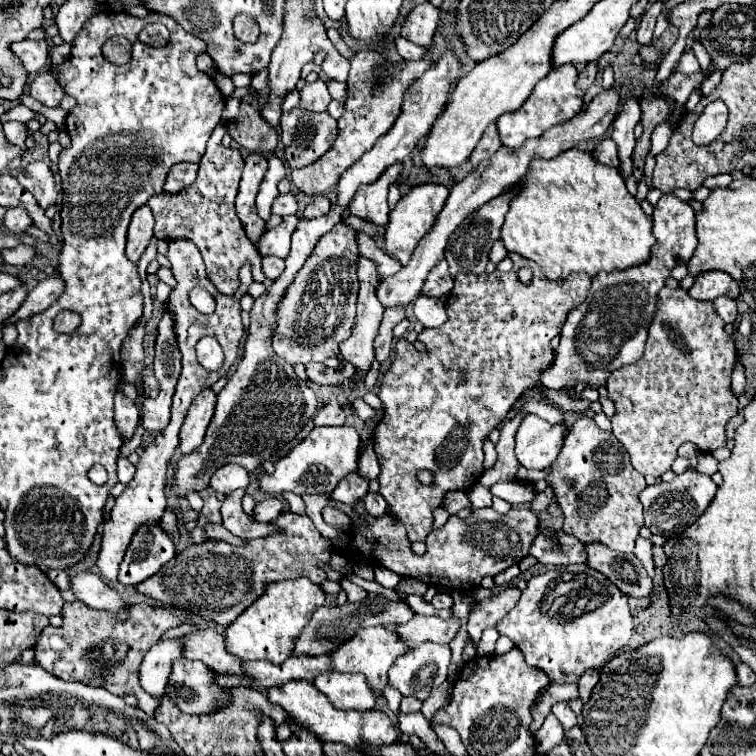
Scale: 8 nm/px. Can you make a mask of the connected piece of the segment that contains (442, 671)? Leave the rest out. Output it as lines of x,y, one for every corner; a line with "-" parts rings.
425,642
417,648
417,654
403,654
395,660
389,670
389,684
403,696
425,700
447,678
449,660
449,646

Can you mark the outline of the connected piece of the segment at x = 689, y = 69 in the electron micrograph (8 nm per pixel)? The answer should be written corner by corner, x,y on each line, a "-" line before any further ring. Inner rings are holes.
685,50
685,52
681,54
681,58
677,60
673,72
681,72
681,74
687,74
687,76
699,72
699,62
697,62
693,50

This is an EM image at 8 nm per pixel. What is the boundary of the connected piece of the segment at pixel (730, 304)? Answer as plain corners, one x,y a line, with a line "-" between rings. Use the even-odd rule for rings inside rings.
719,296
719,298
713,300
713,308
727,324
733,324
737,320
737,304
735,304
733,298

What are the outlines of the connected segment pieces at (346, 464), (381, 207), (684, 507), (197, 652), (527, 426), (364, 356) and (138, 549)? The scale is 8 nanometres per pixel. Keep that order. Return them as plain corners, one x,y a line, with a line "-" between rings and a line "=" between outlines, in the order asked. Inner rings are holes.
335,426
335,428
313,428
303,442
299,442
285,458
275,464
273,474
259,474
259,488
267,494
331,494
335,486
347,476
347,472
357,470
361,440
353,426
=
397,162
397,164
393,164
393,168
387,168
375,184
359,186
355,198
349,204
349,212
375,226
387,226
387,222
389,222
387,190
399,178
401,170
403,170
403,164
=
691,468
675,476
671,482
659,482
659,484
647,486
639,494
639,500
643,504
643,514
645,514
645,526
651,530
651,534
659,534
665,538
681,534
705,512
715,492
717,492
717,486
713,484
713,480
707,474
701,474
=
201,630
199,634
187,634
183,654
189,660
203,660
217,674
243,676
241,660
227,652
223,636
215,630
=
527,414
517,430
517,460
521,466
531,470
549,468
559,456
565,440
567,424
549,424
547,420
=
363,256
357,260
357,264
359,264
359,282
361,282
359,300
357,300
357,316
355,316
355,324
351,328
351,336
347,340
343,340
343,344
339,348
341,348
341,358
345,362
351,362
357,368
357,378
361,378
365,372
369,372
371,362
375,358
373,340
377,336
377,328
379,328
379,322
381,322
381,316
383,316
383,306
379,304
379,300
375,296
375,290
377,290
379,278
381,278
375,270
375,264
369,258
363,258
=
143,526
133,536
131,546
121,562
117,580
123,586
135,586
155,572
161,570
165,562
175,556
175,548
171,538
163,532
161,526

